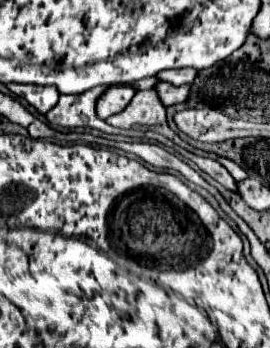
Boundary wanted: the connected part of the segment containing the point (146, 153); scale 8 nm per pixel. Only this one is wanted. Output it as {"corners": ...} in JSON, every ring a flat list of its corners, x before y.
{"corners":[[118,142,116,148,140,158,144,164,156,168,156,170,172,170,178,172,184,180,196,184,196,186,206,186,206,182,200,178,196,170,192,170,188,164,184,164,178,156,166,152,164,148,156,144,128,144,128,142]]}

